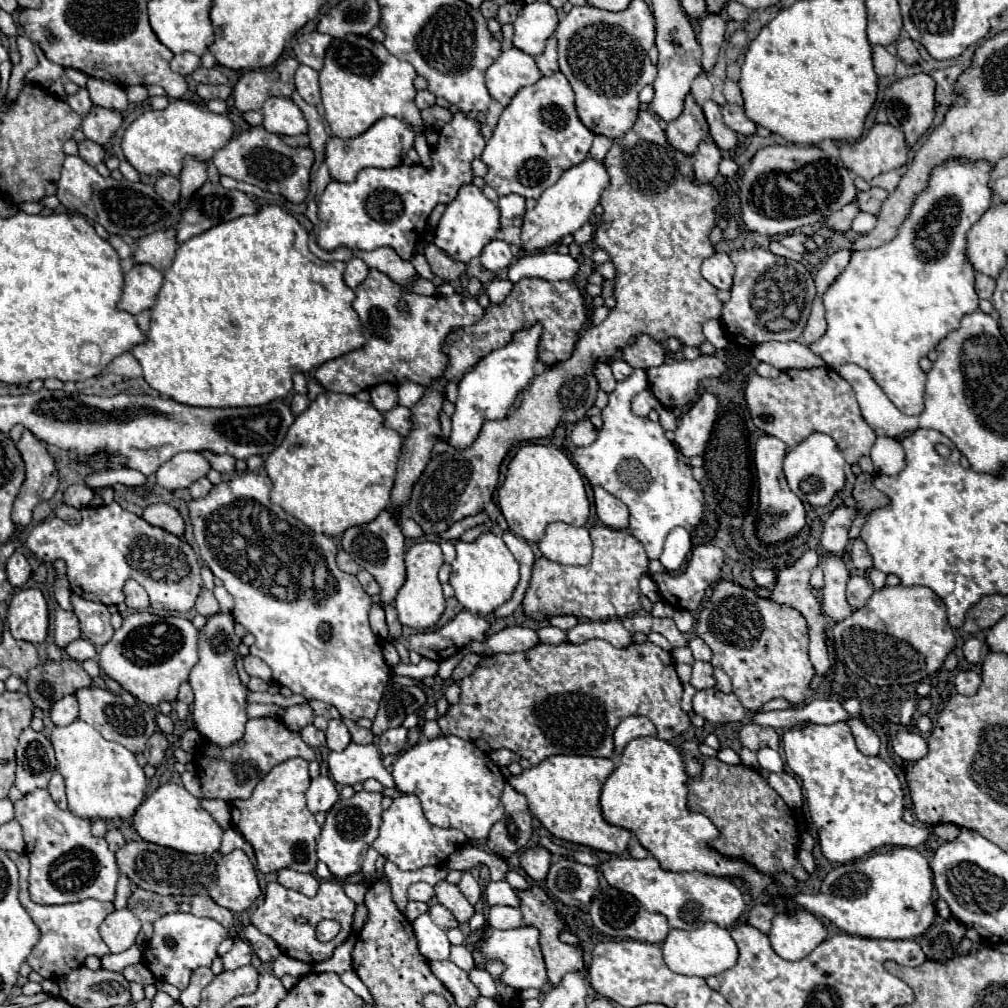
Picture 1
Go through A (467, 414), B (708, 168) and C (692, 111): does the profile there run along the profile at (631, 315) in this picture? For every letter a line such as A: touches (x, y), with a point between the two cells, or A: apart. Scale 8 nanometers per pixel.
A: touches (481, 428)
B: touches (692, 175)
C: touches (672, 145)

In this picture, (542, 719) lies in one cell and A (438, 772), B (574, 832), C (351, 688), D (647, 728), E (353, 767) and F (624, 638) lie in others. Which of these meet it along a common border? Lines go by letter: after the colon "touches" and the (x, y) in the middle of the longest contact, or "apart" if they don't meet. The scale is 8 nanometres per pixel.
A: touches (458, 736)
B: touches (572, 754)
C: apart
D: touches (629, 716)
E: apart
F: touches (602, 640)

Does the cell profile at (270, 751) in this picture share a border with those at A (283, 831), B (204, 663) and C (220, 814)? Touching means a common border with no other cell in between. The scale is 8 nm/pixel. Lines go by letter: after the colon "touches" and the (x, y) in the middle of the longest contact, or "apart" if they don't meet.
A: touches (267, 774)
B: touches (230, 745)
C: touches (216, 798)

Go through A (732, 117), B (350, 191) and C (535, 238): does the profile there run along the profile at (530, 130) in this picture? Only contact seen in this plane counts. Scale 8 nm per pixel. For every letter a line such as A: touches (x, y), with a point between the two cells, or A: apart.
A: apart
B: touches (483, 148)
C: touches (560, 177)

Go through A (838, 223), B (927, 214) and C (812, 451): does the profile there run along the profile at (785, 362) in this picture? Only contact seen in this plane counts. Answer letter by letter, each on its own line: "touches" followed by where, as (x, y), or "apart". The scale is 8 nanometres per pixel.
A: apart
B: touches (817, 355)
C: apart

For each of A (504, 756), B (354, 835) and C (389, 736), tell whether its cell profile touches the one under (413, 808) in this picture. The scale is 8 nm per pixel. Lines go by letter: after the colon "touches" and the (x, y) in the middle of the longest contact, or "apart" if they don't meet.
A: apart
B: touches (379, 827)
C: apart

